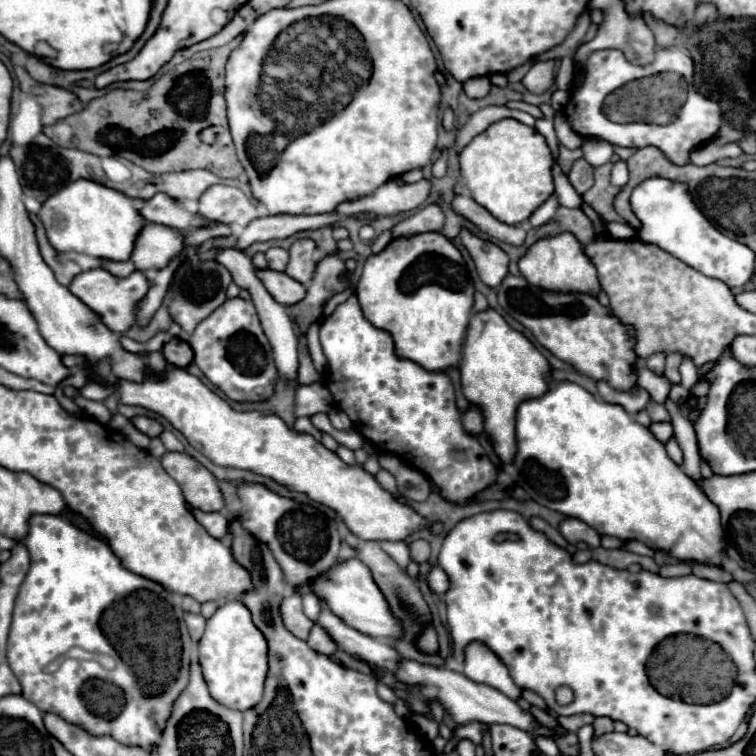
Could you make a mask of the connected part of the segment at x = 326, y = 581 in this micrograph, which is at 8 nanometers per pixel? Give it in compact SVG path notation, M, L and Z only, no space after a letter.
M345 558L339 560L335 566L331 566L327 572L311 578L305 586L295 588L295 592L311 592L315 594L321 602L325 602L327 610L331 610L337 618L341 618L347 626L369 634L373 638L399 638L401 636L401 626L397 624L397 620L391 616L389 606L383 598L383 594L379 592L377 584L371 578L371 572L365 564L361 564L357 558Z

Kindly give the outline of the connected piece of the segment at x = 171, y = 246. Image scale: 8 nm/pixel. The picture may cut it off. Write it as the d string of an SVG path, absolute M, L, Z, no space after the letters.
M147 224L137 238L133 256L127 262L111 262L103 260L103 268L107 268L115 276L129 276L135 270L161 270L173 258L185 254L185 236L175 228L163 224Z

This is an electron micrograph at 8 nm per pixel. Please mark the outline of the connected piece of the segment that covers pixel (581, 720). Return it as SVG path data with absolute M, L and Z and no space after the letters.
M577 714L577 716L557 716L557 722L565 728L565 730L569 730L569 732L577 732L581 726L585 726L585 724L591 724L595 718L593 716L589 716L589 714Z

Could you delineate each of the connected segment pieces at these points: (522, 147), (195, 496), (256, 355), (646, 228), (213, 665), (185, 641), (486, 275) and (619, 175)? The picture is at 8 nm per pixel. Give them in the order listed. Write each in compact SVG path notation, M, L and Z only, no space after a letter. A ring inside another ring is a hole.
M513 118L491 124L461 150L461 174L475 202L505 224L527 220L553 194L553 156L545 138Z
M165 452L161 464L167 474L171 474L171 478L179 482L191 508L199 508L205 512L217 512L225 508L225 500L215 476L195 458L183 452Z
M231 298L215 314L209 314L191 334L189 346L195 354L195 364L229 400L235 402L265 402L275 392L279 372L275 368L271 344L261 328L259 316L251 300Z
M649 178L641 182L631 194L631 210L639 218L641 228L637 230L639 240L651 242L661 250L673 254L681 262L689 264L697 272L725 282L729 288L743 286L753 276L755 252L745 244L721 234L691 202L687 186L665 178Z
M241 600L223 604L209 620L199 640L199 662L211 696L233 710L249 710L263 696L267 676L267 640L251 622L251 612Z
M43 514L43 516L33 516L29 522L29 534L25 538L25 546L29 550L29 554L33 552L33 562L31 568L21 584L19 596L15 600L15 610L13 610L13 624L11 624L11 632L9 632L9 646L7 646L7 658L9 658L9 666L13 670L13 674L17 676L17 680L23 686L23 696L33 702L35 706L39 706L41 712L55 712L61 718L65 718L71 724L77 724L81 728L85 728L89 734L109 734L113 736L117 742L121 744L131 744L131 746L143 746L147 750L151 750L151 746L155 742L159 742L159 734L171 714L171 702L175 702L175 698L179 696L179 692L187 686L189 680L189 662L193 656L193 642L189 638L185 620L183 620L183 608L179 606L181 600L177 594L171 594L169 590L165 590L159 582L153 582L149 578L143 578L131 570L125 570L121 560L111 551L109 545L102 539L93 534L85 534L83 530L79 530L77 526L73 526L69 522L67 516L51 516L51 514ZM75 648L85 650L93 656L89 656L87 660L83 658L71 658L69 652L73 652ZM97 656L105 658L109 656L111 660L115 660L113 668L103 668L101 662L97 662Z
M465 228L461 230L459 238L461 238L463 246L469 250L471 258L475 260L475 266L477 266L481 282L485 282L491 288L499 286L499 282L507 274L507 266L509 266L507 254L497 244L485 242L485 240L477 238L475 234L471 234Z
M623 160L615 162L613 164L613 170L611 170L611 182L615 182L615 186L625 186L627 184L627 178L629 178L629 172L627 172L627 164Z

